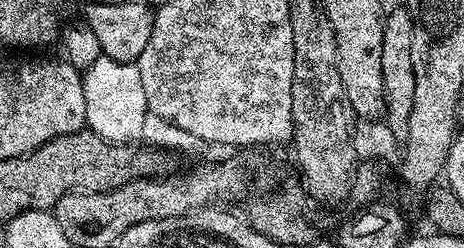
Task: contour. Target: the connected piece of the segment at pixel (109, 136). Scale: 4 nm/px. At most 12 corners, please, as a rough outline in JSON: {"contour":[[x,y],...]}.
{"contour":[[99,56],[83,75],[88,128],[141,139],[148,113],[136,62]]}

